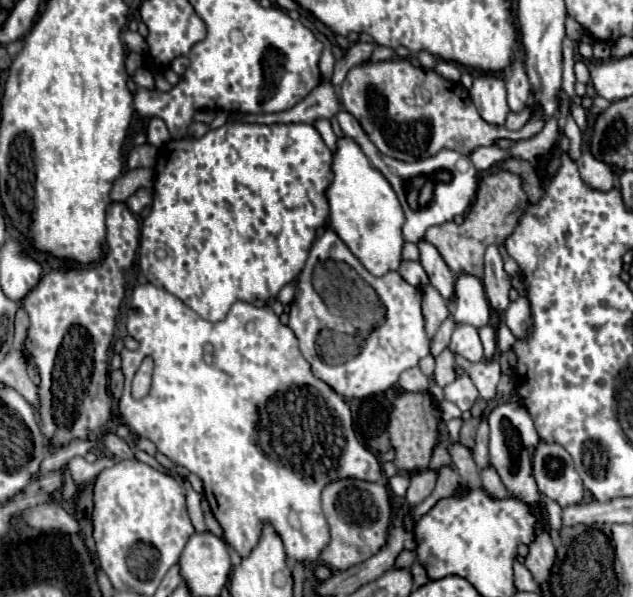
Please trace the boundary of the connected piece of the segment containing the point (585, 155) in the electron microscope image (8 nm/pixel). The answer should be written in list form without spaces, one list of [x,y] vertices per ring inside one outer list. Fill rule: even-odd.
[[[589,145],[583,149],[577,165],[579,165],[579,173],[581,173],[583,181],[589,187],[607,191],[607,189],[611,189],[615,185],[615,173],[613,173],[611,165],[595,159],[593,153],[589,151]]]

